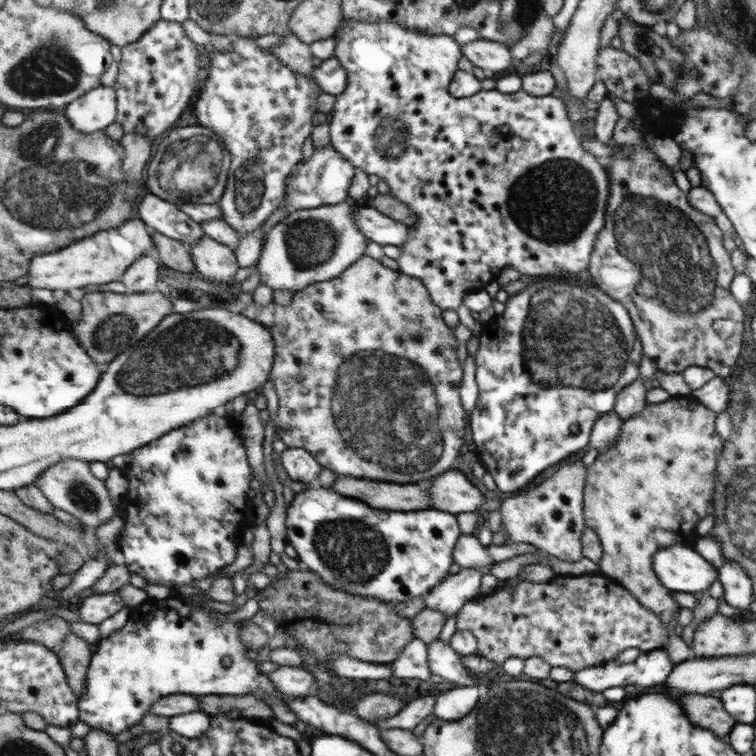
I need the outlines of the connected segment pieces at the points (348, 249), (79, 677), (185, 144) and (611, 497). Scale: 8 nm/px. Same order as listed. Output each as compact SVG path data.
M349 199L339 205L320 206L320 210L297 210L281 219L261 247L257 260L261 284L273 291L290 290L294 294L346 272L366 255L366 243L370 241L356 225L355 214L355 202Z
M75 632L69 634L66 642L58 649L58 654L69 676L69 683L80 698L87 691L94 653L90 648L90 642Z
M204 126L173 130L172 134L156 145L145 174L146 192L179 206L186 203L188 198L200 203L218 203L227 183L230 165L229 150L222 138L214 136L213 130L206 130Z
M691 394L674 396L656 404L648 402L637 415L624 421L617 443L600 454L587 469L583 515L585 526L596 532L603 546L599 574L626 587L648 610L660 614L666 627L678 616L681 606L655 574L654 558L667 546L692 544L697 539L696 524L713 514L719 458L724 453L724 446L728 445L724 438L720 438L716 422L720 422L720 414Z

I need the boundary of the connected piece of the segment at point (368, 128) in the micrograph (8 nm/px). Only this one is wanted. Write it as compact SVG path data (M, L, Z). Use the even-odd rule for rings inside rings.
M346 16L343 18L342 25L339 26L339 29L336 30L336 35L334 36L335 40L335 57L339 58L339 61L347 69L348 74L348 85L347 90L344 90L343 94L336 97L336 102L334 108L331 110L332 119L329 120L329 137L331 140L330 146L334 147L344 158L348 159L351 163L356 165L356 168L360 168L366 174L376 174L381 180L387 182L388 188L390 188L390 193L393 194L400 202L407 204L409 208L414 211L414 214L417 216L417 221L413 224L412 237L406 244L400 245L400 256L397 258L398 266L400 271L404 274L412 275L414 278L419 278L422 282L425 283L427 289L430 291L432 301L436 303L436 306L439 306L442 310L457 310L459 306L462 306L462 300L468 292L484 290L491 282L494 282L498 278L498 274L506 268L506 266L512 266L514 270L518 270L520 274L526 274L528 276L550 276L550 274L560 274L560 272L582 272L586 270L589 266L590 255L592 254L592 249L594 248L594 243L600 230L604 229L605 223L605 210L607 205L607 198L609 195L609 176L607 169L603 164L600 164L597 161L597 158L586 152L582 148L582 144L578 142L576 134L574 134L574 126L568 118L568 112L566 112L566 106L562 104L562 100L554 98L554 96L536 96L530 95L524 90L520 90L514 94L501 94L498 90L480 90L477 94L474 94L472 97L467 98L453 98L449 94L449 83L456 72L456 64L458 60L462 58L462 46L454 40L453 36L446 35L426 35L424 32L412 31L411 28L404 27L404 24L399 22L386 22L382 23L368 23L365 21L358 21L356 23L350 23L347 20Z

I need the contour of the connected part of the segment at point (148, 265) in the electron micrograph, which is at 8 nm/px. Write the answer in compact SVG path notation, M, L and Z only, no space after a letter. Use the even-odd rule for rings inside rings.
M158 248L132 264L124 274L122 281L128 292L148 293L156 291L156 282L162 279L162 266L159 263L160 251Z

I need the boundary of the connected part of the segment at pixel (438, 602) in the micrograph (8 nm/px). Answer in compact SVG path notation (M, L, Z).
M490 554L488 559L490 562L484 568L462 568L458 574L448 576L442 584L432 588L425 596L427 608L443 612L447 619L456 615L468 601L480 595L480 579L495 564Z

